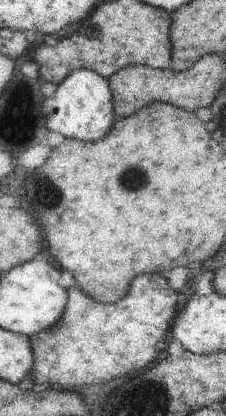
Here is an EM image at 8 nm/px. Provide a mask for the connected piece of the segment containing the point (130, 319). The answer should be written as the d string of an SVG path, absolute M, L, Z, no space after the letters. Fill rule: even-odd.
M139 275L139 279L131 283L131 291L111 305L97 303L73 287L67 288L67 295L71 303L66 303L63 319L59 318L53 326L29 336L35 363L31 369L32 379L41 387L97 386L97 383L145 367L155 359L155 343L163 339L176 315L177 295L167 287L167 281L161 275ZM53 363L59 363L59 371Z

